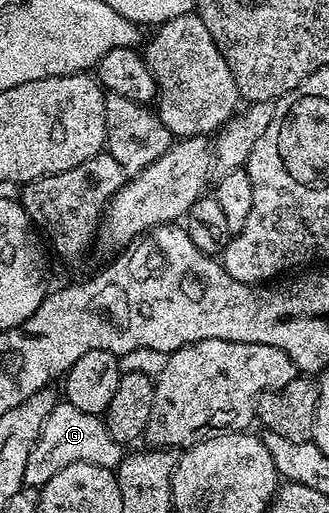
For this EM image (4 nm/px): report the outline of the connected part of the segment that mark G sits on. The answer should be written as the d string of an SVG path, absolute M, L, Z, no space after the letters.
M65 401L55 402L52 413L44 421L40 429L40 437L36 445L28 453L28 469L24 469L24 484L30 489L40 489L60 469L73 463L91 463L101 467L117 468L124 458L123 444L118 443L108 433L105 418L92 413L80 413L70 403Z

